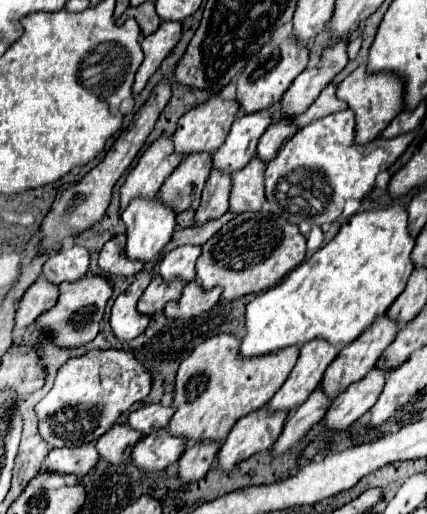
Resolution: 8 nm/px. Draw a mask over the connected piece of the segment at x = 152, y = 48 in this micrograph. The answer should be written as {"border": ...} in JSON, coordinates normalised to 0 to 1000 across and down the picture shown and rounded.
{"border":[[[377,43],[377,51],[354,70],[340,70],[330,78],[340,117],[316,144],[311,183],[326,183],[340,171],[344,156],[372,132],[372,125],[391,113],[391,105],[405,97],[419,70],[424,70],[424,47],[419,43]]]}

